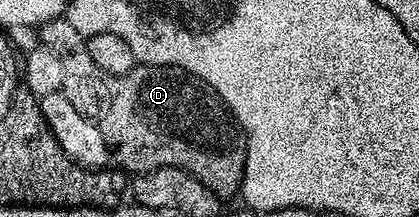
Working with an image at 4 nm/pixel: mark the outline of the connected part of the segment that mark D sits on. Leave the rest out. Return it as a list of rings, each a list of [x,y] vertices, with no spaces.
[[[62,16],[53,18],[50,22],[44,22],[39,27],[40,45],[46,46],[51,52],[55,52],[55,56],[59,56],[59,60],[63,63],[63,84],[61,90],[67,96],[67,100],[71,100],[71,104],[75,104],[75,108],[79,108],[79,112],[83,112],[83,116],[87,116],[99,128],[99,132],[103,132],[103,140],[109,145],[109,152],[114,163],[118,162],[125,170],[130,170],[130,175],[136,176],[146,174],[160,166],[170,166],[171,168],[179,168],[187,171],[191,176],[195,176],[195,180],[199,180],[202,184],[218,198],[228,200],[229,197],[236,195],[241,188],[243,180],[243,172],[245,171],[245,161],[247,160],[247,144],[245,143],[245,132],[237,124],[237,119],[229,113],[224,102],[217,97],[209,86],[205,85],[201,79],[189,74],[185,70],[180,70],[178,66],[146,66],[138,64],[134,70],[127,72],[123,76],[115,76],[103,72],[103,68],[99,68],[99,64],[95,64],[95,60],[91,60],[91,56],[85,47],[85,35],[75,32],[75,28],[70,24],[68,17]]]

